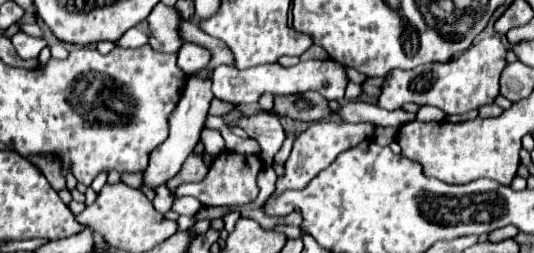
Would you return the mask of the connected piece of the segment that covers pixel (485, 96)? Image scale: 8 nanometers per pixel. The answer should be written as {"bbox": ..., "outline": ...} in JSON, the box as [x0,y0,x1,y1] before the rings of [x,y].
{"bbox":[380,36,508,114],"outline":[[[492,36],[470,46],[464,54],[460,54],[460,58],[448,62],[428,62],[406,72],[390,70],[380,92],[380,108],[396,110],[406,102],[414,102],[418,106],[436,106],[446,114],[466,114],[484,104],[492,104],[500,94],[500,76],[508,66],[506,54],[508,48],[502,38]]]}

